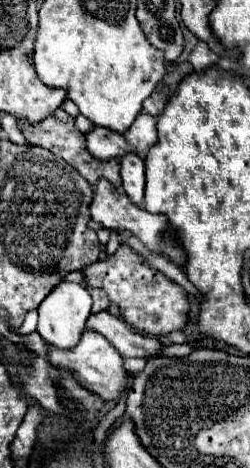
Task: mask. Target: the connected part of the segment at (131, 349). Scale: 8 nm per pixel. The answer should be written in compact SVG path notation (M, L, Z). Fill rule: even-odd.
M97 312L87 318L87 328L103 334L111 346L117 348L117 352L123 358L147 358L157 356L161 344L155 338L147 338L141 334L133 334L117 316L109 312Z

